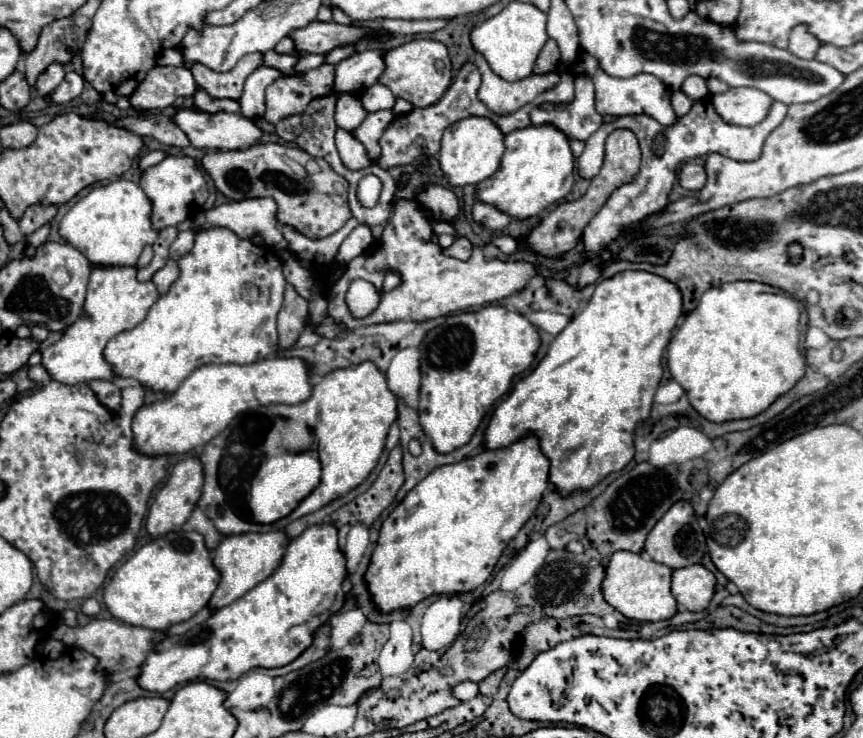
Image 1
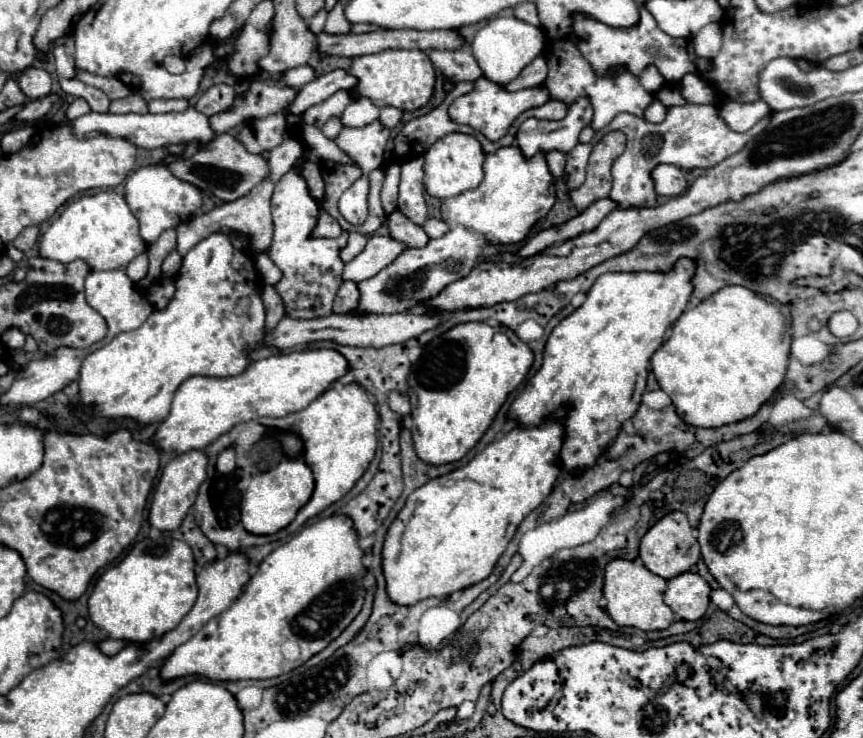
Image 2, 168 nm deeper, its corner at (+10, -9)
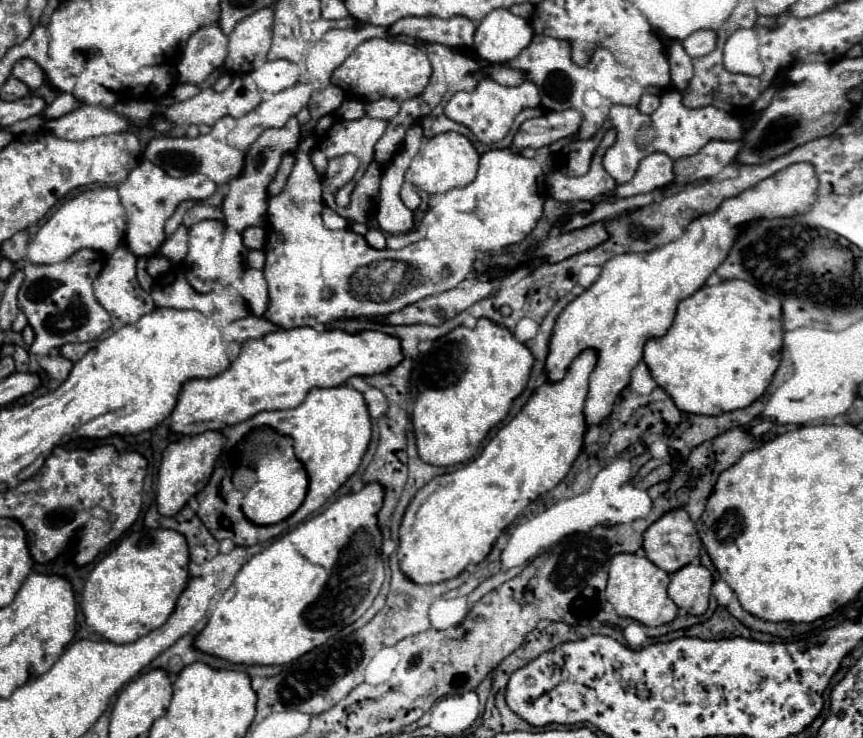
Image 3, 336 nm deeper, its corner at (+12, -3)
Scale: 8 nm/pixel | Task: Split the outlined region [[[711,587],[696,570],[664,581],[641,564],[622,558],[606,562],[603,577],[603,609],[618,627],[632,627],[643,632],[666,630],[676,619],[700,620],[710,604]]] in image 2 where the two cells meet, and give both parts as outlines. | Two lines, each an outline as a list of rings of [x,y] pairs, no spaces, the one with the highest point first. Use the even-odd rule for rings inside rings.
[[[615,558],[605,564],[603,609],[618,627],[629,626],[643,632],[666,630],[676,620],[671,608],[663,600],[666,587],[668,583],[661,576],[650,572],[641,561]]]
[[[696,570],[679,574],[667,580],[667,583],[663,600],[671,608],[676,619],[694,621],[705,616],[711,602],[711,587]]]

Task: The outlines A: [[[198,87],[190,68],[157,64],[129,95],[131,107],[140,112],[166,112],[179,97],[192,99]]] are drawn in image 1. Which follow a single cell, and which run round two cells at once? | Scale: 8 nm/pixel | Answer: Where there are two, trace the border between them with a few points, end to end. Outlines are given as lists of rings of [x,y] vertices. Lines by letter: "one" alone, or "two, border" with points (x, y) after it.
A: one

